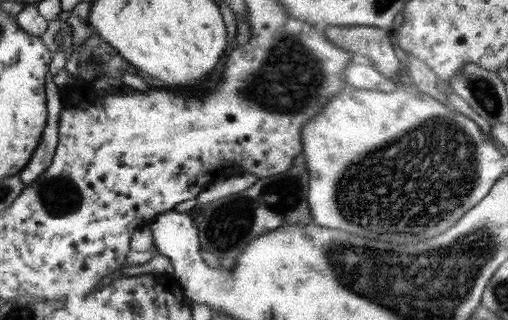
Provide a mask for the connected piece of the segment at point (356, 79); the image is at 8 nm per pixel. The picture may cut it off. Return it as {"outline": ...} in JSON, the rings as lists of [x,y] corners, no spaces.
{"outline":[[[357,58],[351,59],[351,63],[344,69],[343,79],[347,82],[347,86],[364,90],[394,92],[400,87],[372,64]]]}

